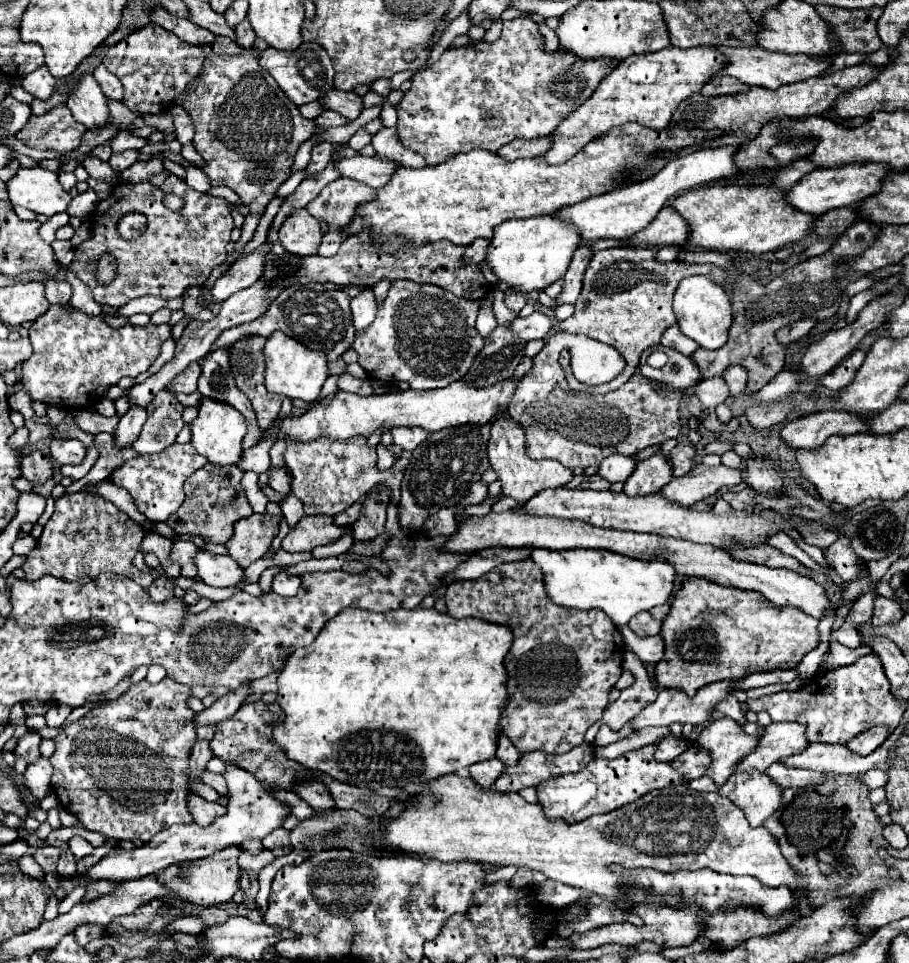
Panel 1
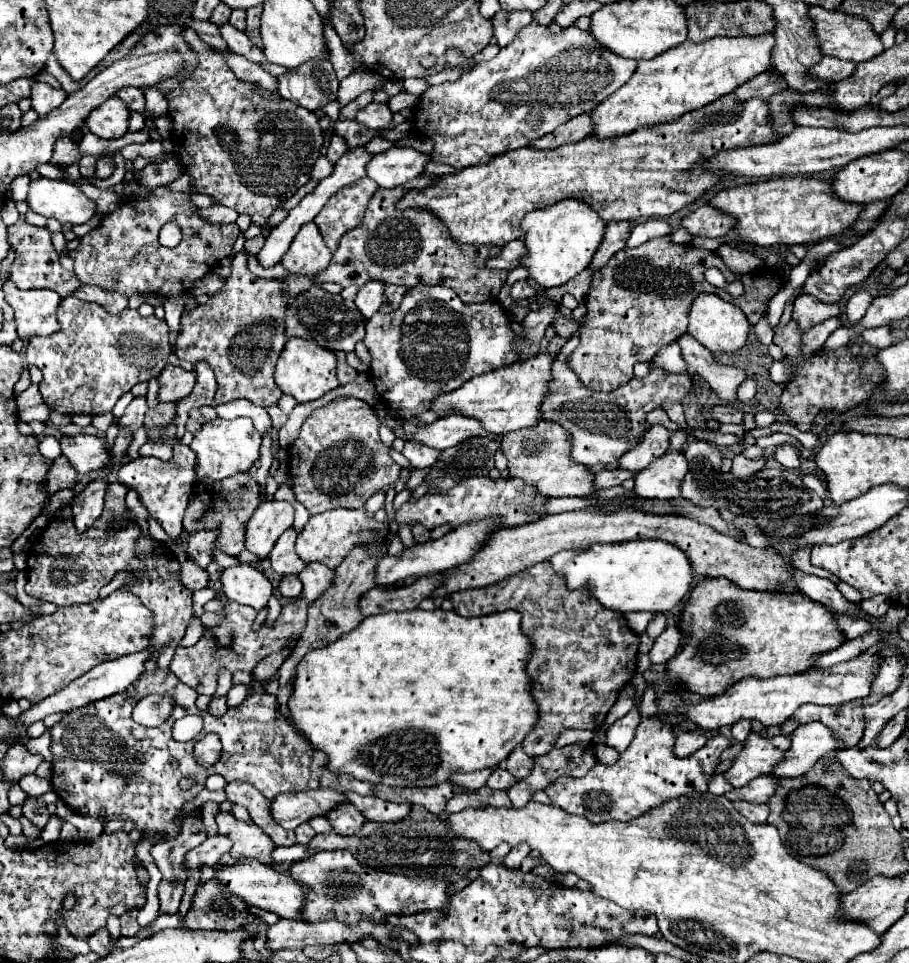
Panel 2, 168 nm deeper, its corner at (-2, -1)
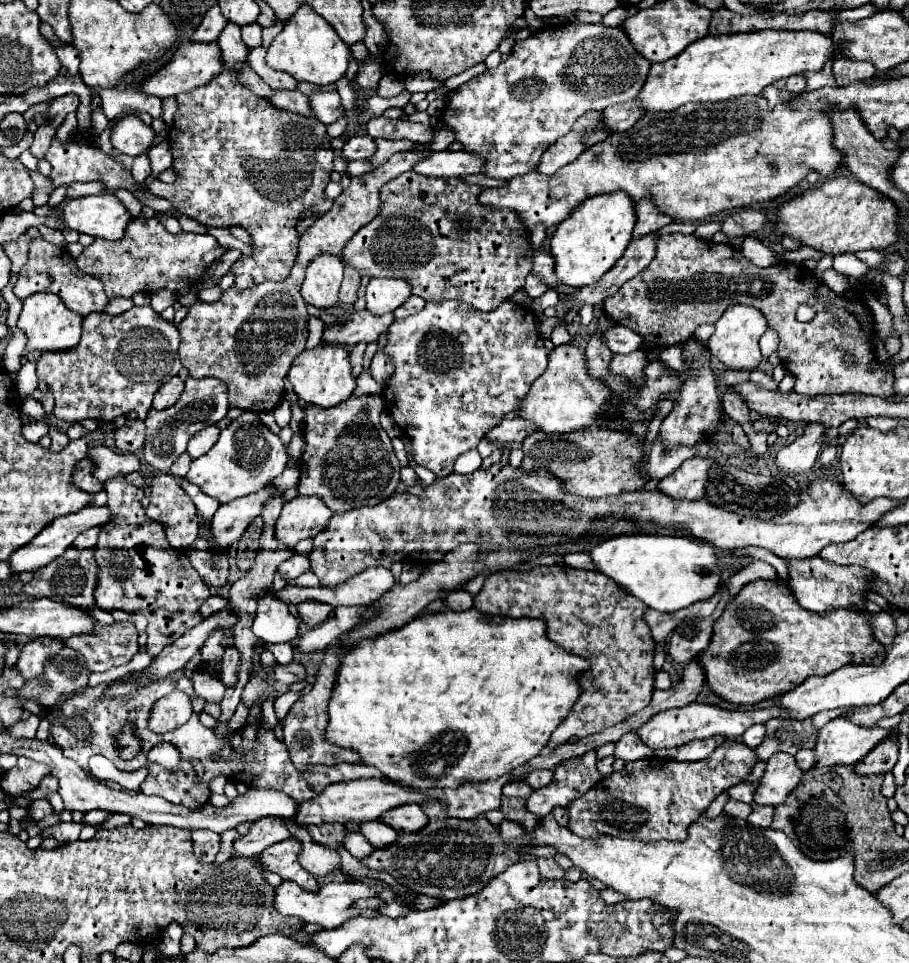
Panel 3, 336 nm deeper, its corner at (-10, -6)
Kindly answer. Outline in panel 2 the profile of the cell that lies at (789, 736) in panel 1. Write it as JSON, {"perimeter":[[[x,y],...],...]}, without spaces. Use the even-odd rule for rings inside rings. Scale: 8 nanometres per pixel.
{"perimeter":[[[806,723],[798,725],[790,735],[790,749],[784,751],[784,761],[772,769],[778,777],[798,777],[810,771],[810,767],[824,755],[834,749],[844,749],[834,737],[828,727],[822,723]]]}

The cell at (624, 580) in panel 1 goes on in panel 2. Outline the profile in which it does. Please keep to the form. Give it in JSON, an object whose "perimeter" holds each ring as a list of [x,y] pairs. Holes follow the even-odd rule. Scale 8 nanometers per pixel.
{"perimeter":[[[624,541],[612,545],[592,545],[588,549],[568,549],[556,553],[552,569],[564,577],[568,589],[588,589],[606,609],[630,611],[670,611],[690,591],[692,569],[686,555],[666,541]]]}

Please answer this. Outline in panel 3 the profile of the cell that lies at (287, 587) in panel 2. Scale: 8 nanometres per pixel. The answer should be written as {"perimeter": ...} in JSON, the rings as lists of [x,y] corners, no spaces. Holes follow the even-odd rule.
{"perimeter":[[[302,602],[298,604],[298,610],[300,610],[300,616],[302,616],[302,622],[308,624],[310,628],[322,624],[324,620],[328,620],[328,616],[332,614],[332,606],[328,604],[322,604],[322,602]]]}

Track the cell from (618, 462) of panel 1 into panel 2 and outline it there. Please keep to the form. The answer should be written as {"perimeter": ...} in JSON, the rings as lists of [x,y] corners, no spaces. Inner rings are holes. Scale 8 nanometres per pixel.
{"perimeter":[[[652,425],[652,431],[646,433],[640,445],[636,445],[636,449],[620,457],[618,469],[628,469],[630,473],[638,473],[646,469],[652,461],[656,461],[668,451],[668,439],[670,439],[668,429],[664,429],[662,425]]]}

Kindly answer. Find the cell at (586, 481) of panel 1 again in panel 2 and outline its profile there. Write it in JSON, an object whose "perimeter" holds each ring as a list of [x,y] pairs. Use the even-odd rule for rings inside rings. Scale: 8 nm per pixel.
{"perimeter":[[[622,469],[600,471],[600,473],[594,477],[594,489],[610,489],[610,487],[616,487],[616,485],[620,485],[624,479],[628,479],[628,477],[634,477],[634,475],[628,473],[628,471],[622,471]]]}

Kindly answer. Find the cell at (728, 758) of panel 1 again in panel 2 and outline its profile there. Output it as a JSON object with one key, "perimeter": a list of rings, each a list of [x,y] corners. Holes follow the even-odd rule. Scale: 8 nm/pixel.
{"perimeter":[[[748,733],[744,749],[738,753],[738,757],[734,757],[730,769],[724,771],[722,775],[734,787],[744,787],[758,775],[772,773],[772,767],[780,761],[782,761],[780,749],[776,749],[768,739],[760,737],[758,733]]]}

